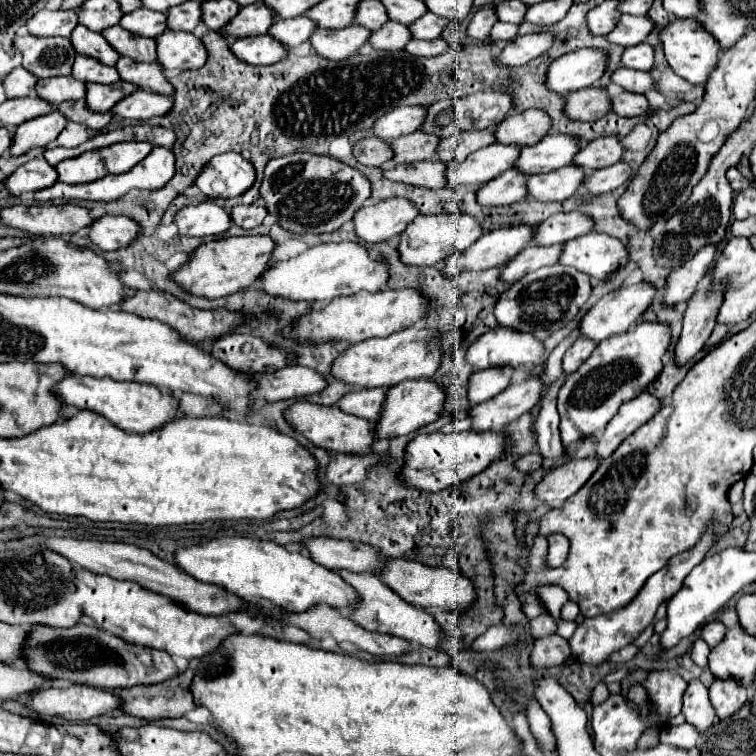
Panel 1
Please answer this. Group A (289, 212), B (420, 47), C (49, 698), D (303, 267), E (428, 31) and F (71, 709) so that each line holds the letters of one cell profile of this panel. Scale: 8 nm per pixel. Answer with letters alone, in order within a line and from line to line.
A
B
C F
D
E

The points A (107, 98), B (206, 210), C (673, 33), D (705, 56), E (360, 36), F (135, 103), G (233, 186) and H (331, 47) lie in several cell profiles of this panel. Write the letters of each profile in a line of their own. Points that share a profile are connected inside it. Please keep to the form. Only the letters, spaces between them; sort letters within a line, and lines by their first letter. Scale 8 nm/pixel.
A
B
C D
E H
F
G

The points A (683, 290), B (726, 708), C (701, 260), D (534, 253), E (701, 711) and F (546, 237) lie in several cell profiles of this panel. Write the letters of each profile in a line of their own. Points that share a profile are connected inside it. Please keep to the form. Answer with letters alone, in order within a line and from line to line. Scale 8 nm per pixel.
A C
B
D
E
F

